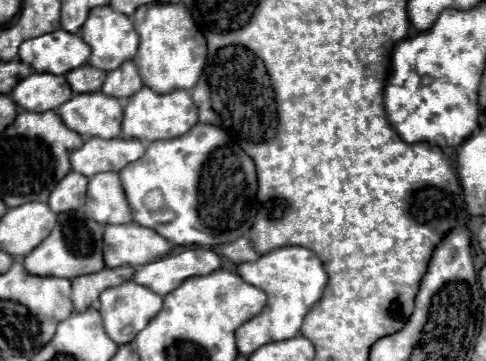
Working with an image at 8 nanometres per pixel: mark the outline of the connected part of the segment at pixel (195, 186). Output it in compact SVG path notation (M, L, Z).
M196 124L184 136L174 140L156 140L146 148L146 154L122 168L120 180L132 208L136 224L156 230L166 240L178 246L218 246L228 244L250 232L256 218L256 170L252 158L238 144L210 124Z

